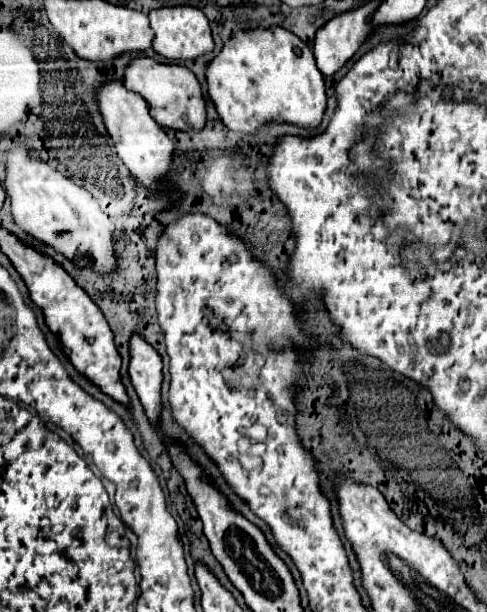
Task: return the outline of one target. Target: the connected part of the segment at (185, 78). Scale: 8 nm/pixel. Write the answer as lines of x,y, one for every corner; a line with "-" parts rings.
141,55
125,69
123,85
129,91
141,95
151,105
151,117
161,127
177,129
177,131
191,131
191,129
203,129
207,123
203,89
197,77
187,67
163,65
147,55

